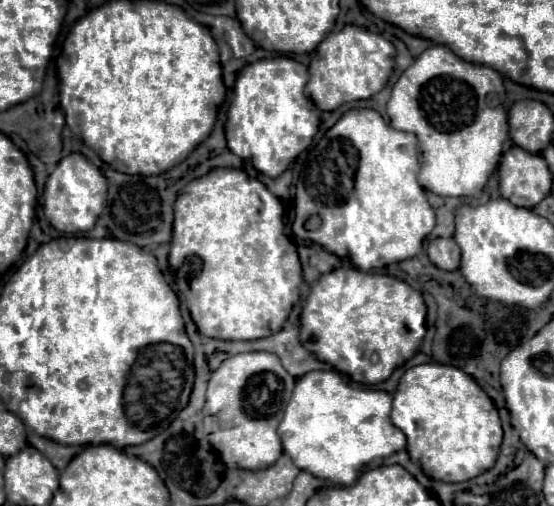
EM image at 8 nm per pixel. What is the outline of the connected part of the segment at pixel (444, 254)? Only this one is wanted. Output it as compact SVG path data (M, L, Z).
M437 237L429 241L427 255L433 265L437 265L443 271L457 271L459 269L459 245L455 245L453 239Z

